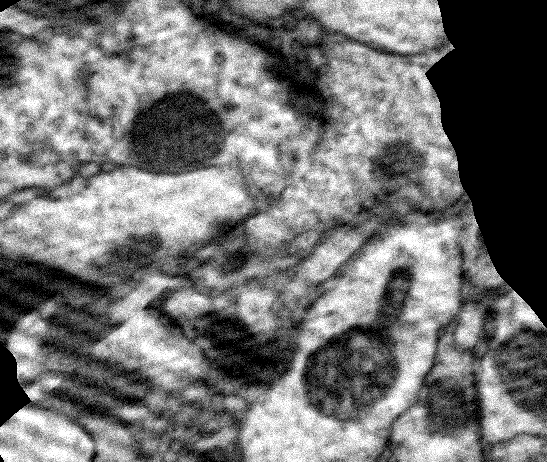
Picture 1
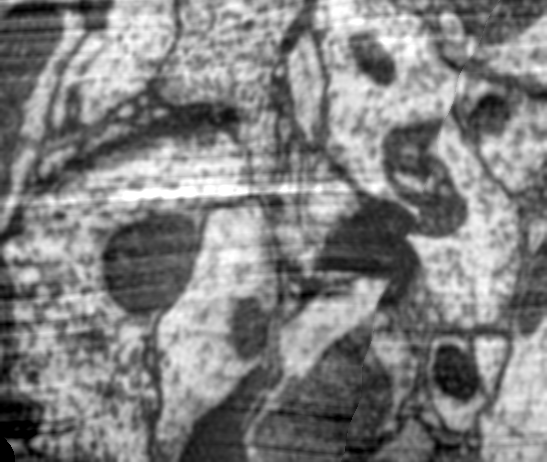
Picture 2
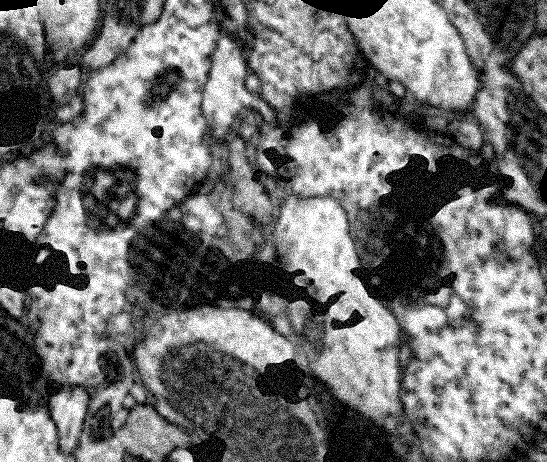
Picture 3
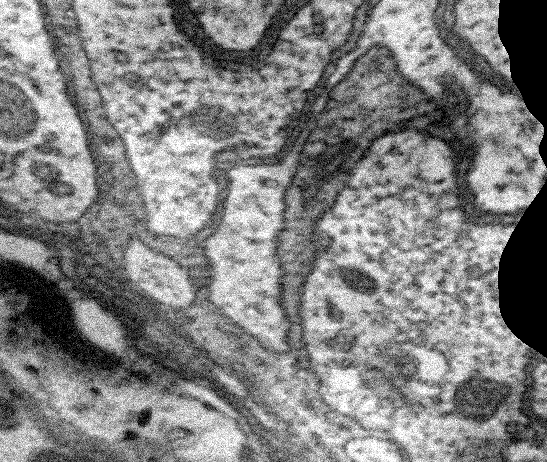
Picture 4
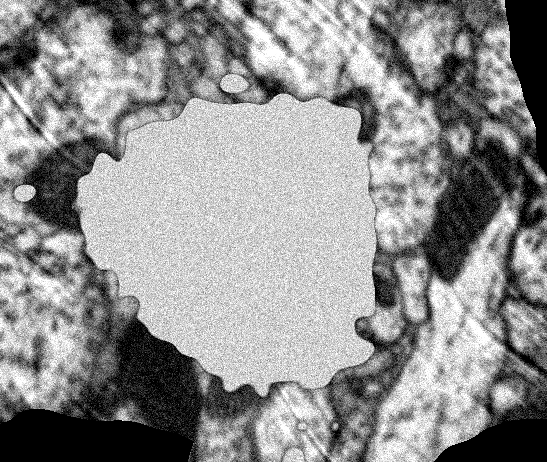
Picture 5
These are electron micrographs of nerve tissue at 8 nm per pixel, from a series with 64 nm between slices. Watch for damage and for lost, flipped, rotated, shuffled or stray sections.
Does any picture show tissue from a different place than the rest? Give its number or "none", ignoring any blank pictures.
4

